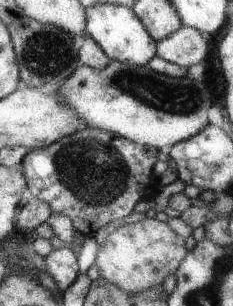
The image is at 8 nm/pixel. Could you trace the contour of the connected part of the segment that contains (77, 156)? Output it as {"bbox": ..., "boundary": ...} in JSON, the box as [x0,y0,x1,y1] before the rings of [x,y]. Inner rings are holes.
{"bbox":[21,128,159,236],"boundary":[[[84,128],[46,149],[29,150],[21,164],[29,196],[46,201],[53,213],[70,217],[78,233],[92,236],[100,227],[128,217],[141,199],[159,193],[153,170],[159,152],[110,131]]]}

